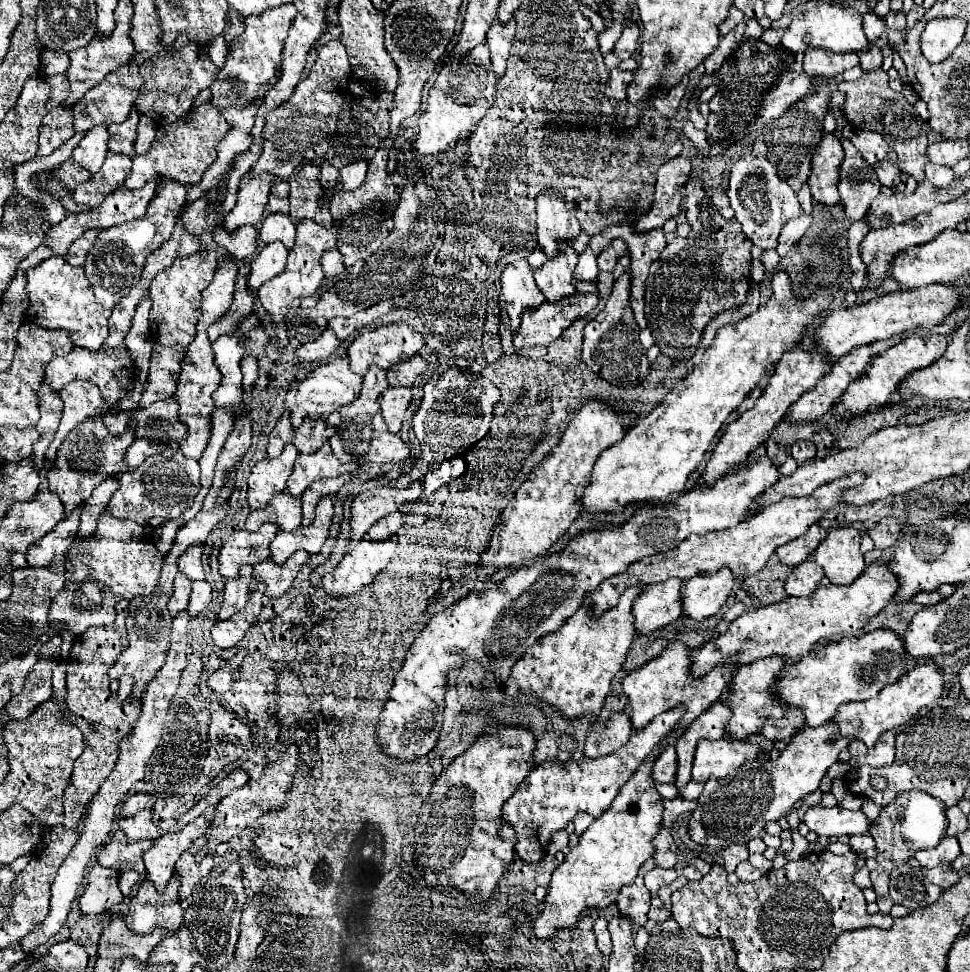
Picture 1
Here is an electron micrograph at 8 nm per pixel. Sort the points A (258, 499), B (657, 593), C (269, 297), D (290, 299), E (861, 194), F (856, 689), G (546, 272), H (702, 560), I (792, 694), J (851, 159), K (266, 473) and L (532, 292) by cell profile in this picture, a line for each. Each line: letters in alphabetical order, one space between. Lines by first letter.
A K
B
C D
E J
F I
G
H
L

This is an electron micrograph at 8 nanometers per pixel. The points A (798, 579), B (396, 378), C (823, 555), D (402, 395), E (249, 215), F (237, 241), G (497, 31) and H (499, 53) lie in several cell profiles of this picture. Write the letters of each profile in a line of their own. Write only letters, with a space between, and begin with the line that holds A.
A
B
C
D
E
F
G H

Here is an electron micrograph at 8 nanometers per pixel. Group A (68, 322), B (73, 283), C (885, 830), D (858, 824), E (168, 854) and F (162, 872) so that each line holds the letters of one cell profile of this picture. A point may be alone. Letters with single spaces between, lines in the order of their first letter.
A B
C
D
E F

